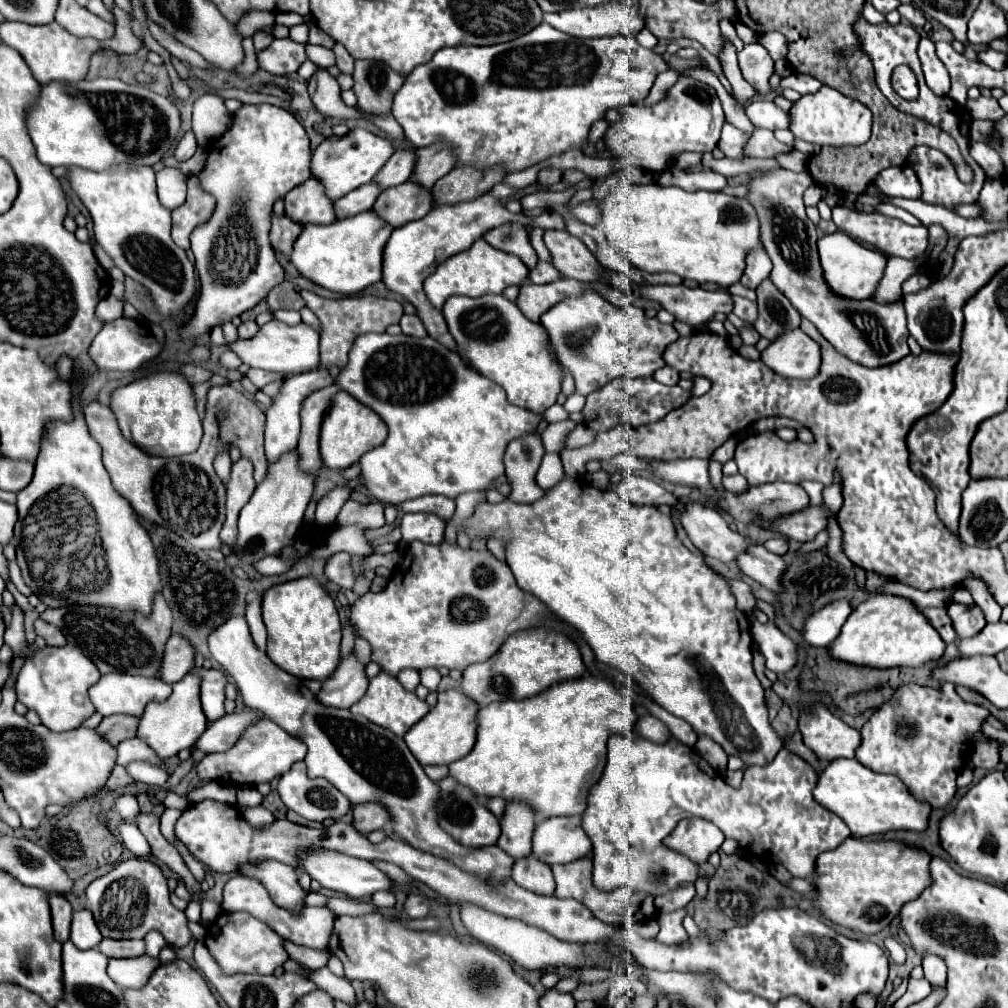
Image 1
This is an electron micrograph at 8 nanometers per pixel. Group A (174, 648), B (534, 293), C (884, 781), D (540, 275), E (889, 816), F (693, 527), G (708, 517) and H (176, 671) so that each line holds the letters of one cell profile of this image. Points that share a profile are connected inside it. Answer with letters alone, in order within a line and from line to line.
A H
B
C E
D
F G

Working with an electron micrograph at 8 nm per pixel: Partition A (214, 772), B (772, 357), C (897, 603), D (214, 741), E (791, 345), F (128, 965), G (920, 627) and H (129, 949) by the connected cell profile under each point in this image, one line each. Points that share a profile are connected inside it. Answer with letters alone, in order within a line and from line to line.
A
B E
C G
D
F
H

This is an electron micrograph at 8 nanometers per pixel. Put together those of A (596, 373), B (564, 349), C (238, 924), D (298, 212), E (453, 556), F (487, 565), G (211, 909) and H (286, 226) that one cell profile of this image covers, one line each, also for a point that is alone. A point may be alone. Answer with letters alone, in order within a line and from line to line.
A B
C
D
E F
G
H

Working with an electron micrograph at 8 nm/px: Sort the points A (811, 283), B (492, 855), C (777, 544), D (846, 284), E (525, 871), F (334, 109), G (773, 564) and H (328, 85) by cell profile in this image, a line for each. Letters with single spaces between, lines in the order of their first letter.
A
B
C
D
E
F H
G

